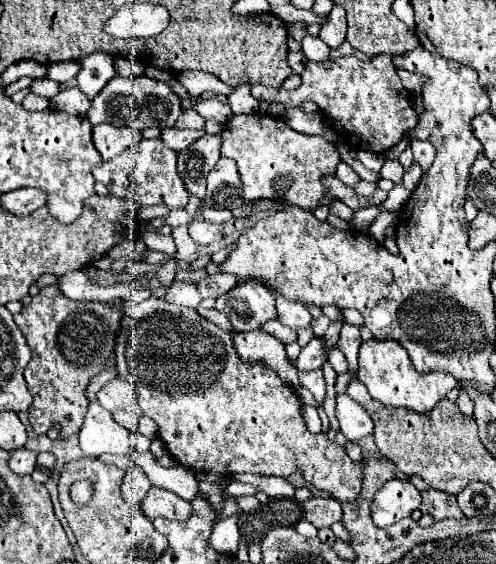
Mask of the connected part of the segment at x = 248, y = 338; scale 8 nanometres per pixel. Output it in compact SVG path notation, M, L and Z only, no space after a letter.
M252 330L252 332L246 332L246 334L234 334L232 338L234 338L238 354L244 360L248 360L248 362L262 360L262 362L266 362L266 366L278 370L278 376L290 388L300 386L296 368L288 362L288 356L284 352L284 344L278 338L274 338L274 336L270 336L262 330Z

